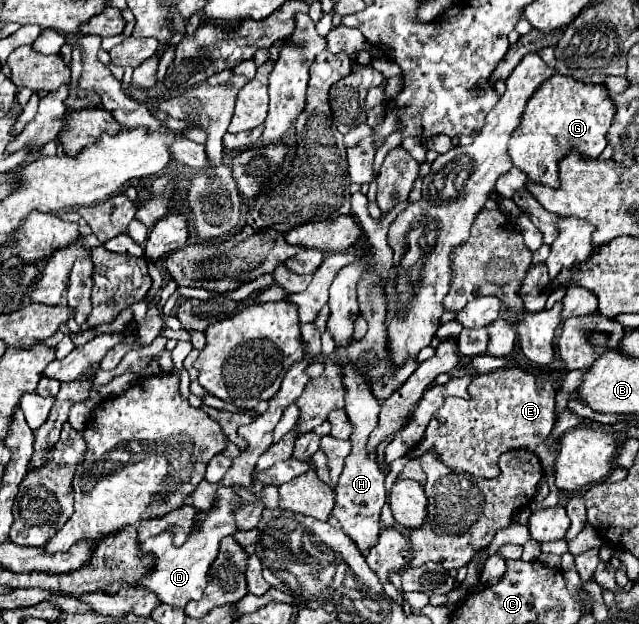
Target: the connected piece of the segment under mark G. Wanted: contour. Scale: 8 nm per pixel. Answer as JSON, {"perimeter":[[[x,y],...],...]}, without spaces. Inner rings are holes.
{"perimeter":[[[553,75],[533,97],[527,101],[521,125],[515,129],[509,141],[509,155],[513,165],[527,173],[529,181],[543,183],[547,187],[559,187],[557,163],[569,149],[577,149],[585,157],[599,157],[607,147],[607,131],[613,123],[617,107],[609,99],[605,85],[581,83],[573,77]]]}

